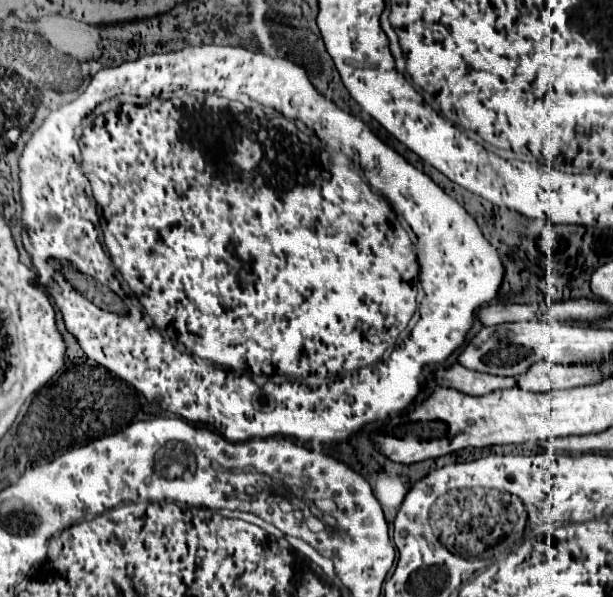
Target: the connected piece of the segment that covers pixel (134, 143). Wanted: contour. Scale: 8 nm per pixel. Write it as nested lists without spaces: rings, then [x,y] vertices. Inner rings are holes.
[[[192,45],[192,47],[184,47],[184,49],[180,49],[180,51],[170,51],[170,53],[158,53],[158,55],[144,55],[144,57],[138,57],[138,59],[136,59],[136,61],[126,61],[126,63],[122,63],[122,65],[118,65],[118,66],[114,66],[114,67],[106,67],[106,68],[102,68],[102,69],[101,69],[101,70],[99,70],[99,71],[98,71],[98,72],[97,72],[97,73],[96,73],[96,74],[95,74],[95,75],[94,75],[94,76],[93,76],[93,77],[92,77],[92,79],[91,79],[91,81],[90,81],[90,83],[89,83],[89,85],[88,85],[88,86],[87,86],[87,89],[86,89],[86,90],[84,90],[84,91],[78,91],[78,89],[70,89],[70,87],[72,87],[72,85],[70,85],[70,83],[66,83],[66,85],[60,85],[60,87],[56,87],[56,91],[54,91],[54,89],[50,89],[50,85],[48,85],[48,87],[40,87],[40,89],[38,89],[38,91],[40,91],[40,95],[53,95],[53,96],[54,96],[54,98],[55,98],[55,102],[58,102],[58,103],[57,103],[57,104],[58,104],[58,106],[56,106],[56,107],[55,107],[55,108],[54,108],[54,109],[53,109],[53,110],[52,110],[52,113],[50,113],[50,115],[48,115],[48,117],[46,117],[46,119],[44,119],[44,123],[42,123],[42,125],[40,125],[40,127],[38,127],[38,129],[36,129],[36,131],[34,131],[34,133],[32,133],[32,137],[30,137],[30,139],[28,139],[28,141],[26,141],[26,145],[24,145],[24,151],[22,151],[22,155],[20,155],[20,161],[18,161],[18,163],[20,163],[20,173],[18,173],[18,177],[20,177],[20,201],[22,201],[22,241],[24,241],[24,249],[26,249],[26,251],[28,251],[28,253],[30,253],[30,255],[32,255],[32,265],[34,265],[34,269],[36,269],[36,271],[38,271],[38,285],[40,285],[40,287],[42,287],[42,289],[44,289],[44,291],[48,291],[48,293],[50,293],[50,295],[52,295],[52,297],[54,297],[54,301],[56,301],[56,305],[58,305],[58,309],[60,309],[60,313],[62,313],[62,317],[64,317],[64,323],[66,323],[66,329],[68,329],[68,331],[70,331],[70,333],[72,333],[72,335],[74,335],[74,337],[76,337],[76,341],[78,341],[78,345],[80,345],[80,349],[82,349],[82,351],[84,351],[84,353],[86,353],[86,357],[88,357],[88,359],[92,359],[92,361],[96,361],[96,363],[100,363],[100,365],[102,365],[102,367],[106,367],[106,369],[108,369],[108,371],[112,371],[112,373],[114,373],[114,375],[118,375],[118,377],[120,377],[120,379],[124,379],[124,381],[126,381],[126,383],[130,383],[130,385],[132,385],[132,387],[134,387],[134,389],[136,389],[136,391],[138,391],[138,393],[142,393],[142,395],[144,395],[144,397],[146,397],[146,399],[148,399],[148,401],[150,401],[150,403],[158,403],[158,405],[160,405],[160,407],[162,407],[162,409],[164,409],[164,411],[170,411],[170,413],[174,413],[174,415],[180,415],[180,417],[182,417],[182,419],[186,419],[186,421],[190,421],[190,423],[206,423],[206,425],[214,425],[214,427],[216,427],[216,431],[218,431],[218,433],[220,433],[220,435],[224,435],[224,439],[228,439],[228,441],[232,441],[232,443],[240,443],[240,441],[248,441],[248,439],[254,439],[254,437],[274,437],[274,435],[278,435],[278,437],[286,437],[286,439],[288,439],[288,437],[292,437],[292,439],[300,439],[300,441],[310,441],[310,443],[342,443],[342,441],[348,441],[348,439],[350,439],[350,437],[352,437],[352,435],[356,435],[356,433],[358,433],[358,431],[360,431],[360,429],[362,429],[362,427],[366,427],[366,425],[370,425],[370,423],[374,423],[374,421],[378,421],[378,419],[386,419],[386,417],[388,417],[388,415],[390,415],[390,413],[398,413],[398,411],[404,411],[404,409],[406,409],[406,407],[408,407],[408,405],[410,405],[410,403],[412,403],[412,401],[414,401],[414,399],[416,399],[416,397],[418,397],[418,395],[420,395],[420,393],[422,393],[422,375],[424,375],[424,369],[426,369],[426,371],[430,371],[430,369],[434,369],[434,367],[440,367],[440,365],[442,365],[442,363],[446,363],[446,359],[448,359],[448,357],[450,357],[450,355],[452,355],[452,353],[454,353],[454,351],[456,351],[456,349],[458,349],[458,347],[460,347],[460,345],[464,345],[464,343],[466,343],[466,337],[468,337],[468,331],[470,331],[470,329],[472,329],[472,325],[474,325],[474,319],[476,319],[476,311],[478,311],[478,309],[480,309],[480,307],[482,307],[482,305],[486,305],[486,303],[490,303],[490,301],[492,301],[492,299],[494,299],[494,297],[496,297],[496,295],[498,295],[498,291],[500,291],[500,287],[502,287],[502,281],[504,281],[504,275],[506,275],[506,269],[504,269],[504,263],[502,263],[502,257],[500,257],[500,253],[498,253],[498,249],[496,249],[496,247],[494,247],[494,245],[490,245],[490,243],[488,243],[488,239],[486,239],[486,237],[484,237],[484,235],[482,235],[482,231],[480,231],[480,227],[478,227],[478,225],[476,225],[476,221],[474,221],[474,217],[472,217],[472,215],[470,215],[470,213],[468,213],[468,211],[466,211],[466,209],[464,209],[464,207],[462,207],[462,205],[460,205],[460,203],[458,203],[458,201],[456,201],[456,199],[452,199],[452,197],[450,197],[450,195],[446,195],[446,193],[444,193],[444,191],[442,191],[442,189],[440,189],[440,187],[438,187],[438,185],[436,185],[436,183],[434,183],[434,181],[432,181],[432,179],[430,179],[430,177],[428,177],[428,175],[426,175],[426,173],[424,173],[424,171],[420,171],[420,169],[416,169],[416,167],[414,167],[414,165],[410,165],[410,163],[408,163],[408,161],[406,161],[406,159],[404,159],[404,157],[402,157],[402,155],[400,155],[400,153],[396,153],[396,151],[394,151],[394,149],[392,149],[392,147],[390,147],[390,145],[386,145],[386,143],[384,143],[384,141],[382,141],[382,139],[378,139],[378,137],[376,137],[376,135],[374,135],[374,133],[372,133],[372,131],[370,131],[370,129],[368,129],[368,127],[366,127],[366,125],[364,125],[364,123],[362,123],[362,119],[358,119],[358,117],[354,117],[354,115],[350,115],[350,113],[346,113],[346,111],[342,111],[342,109],[340,109],[340,107],[336,107],[336,105],[334,105],[334,103],[332,103],[332,101],[330,101],[330,99],[326,99],[326,97],[324,97],[324,95],[322,95],[322,93],[318,93],[318,89],[316,89],[316,87],[314,87],[314,85],[312,85],[312,83],[310,83],[310,79],[308,79],[308,75],[306,75],[306,71],[304,71],[304,69],[302,69],[302,67],[300,67],[300,65],[296,65],[296,63],[292,63],[292,61],[288,61],[288,59],[282,59],[282,57],[276,57],[276,55],[266,55],[266,53],[262,53],[262,51],[250,51],[250,49],[244,49],[244,47],[230,47],[230,45]],[[210,93],[218,93],[218,95],[216,95],[216,97],[226,97],[226,99],[228,99],[228,101],[222,101],[222,99],[220,99],[220,101],[212,101],[212,99],[208,99],[208,95],[210,95]],[[234,93],[248,93],[248,95],[250,95],[250,97],[252,97],[252,99],[256,99],[256,101],[258,101],[258,103],[262,103],[262,105],[264,105],[264,107],[272,107],[272,109],[276,109],[276,111],[280,111],[280,113],[276,113],[276,111],[272,111],[272,113],[270,113],[270,111],[266,111],[266,109],[264,109],[264,107],[262,107],[262,105],[258,105],[258,103],[252,103],[252,105],[242,105],[242,103],[238,103],[238,101],[234,101],[234,103],[232,103],[232,99],[234,99]],[[110,95],[114,95],[114,97],[116,97],[116,107],[112,107],[112,109],[108,109],[108,111],[104,111],[104,113],[98,113],[98,115],[96,115],[96,117],[94,117],[94,119],[92,119],[92,121],[90,121],[90,125],[88,125],[88,127],[84,127],[84,131],[82,131],[82,137],[80,137],[80,149],[78,149],[78,141],[76,141],[76,135],[77,135],[77,134],[76,134],[76,133],[79,133],[79,132],[80,132],[80,131],[81,131],[81,129],[79,129],[79,127],[82,127],[82,122],[83,122],[83,119],[84,119],[84,118],[85,118],[85,117],[90,117],[90,116],[95,116],[95,115],[94,115],[94,110],[95,110],[95,108],[96,108],[96,107],[97,107],[97,106],[98,106],[98,105],[99,105],[99,104],[101,104],[101,102],[103,102],[103,101],[104,101],[104,100],[106,100],[106,99],[107,99],[107,98],[109,98],[109,97],[110,97]],[[282,113],[290,113],[290,117],[292,117],[292,119],[300,119],[300,121],[304,121],[304,123],[306,123],[306,125],[308,125],[308,127],[312,127],[312,129],[316,129],[316,135],[320,135],[320,137],[324,137],[324,141],[326,141],[326,143],[328,143],[328,145],[326,145],[326,143],[322,143],[322,139],[320,139],[320,137],[316,137],[316,135],[310,135],[310,133],[304,133],[304,131],[302,131],[302,129],[300,129],[300,127],[298,127],[298,125],[296,125],[296,121],[292,121],[292,119],[286,119],[286,117],[284,117],[284,115],[282,115]],[[330,133],[338,133],[338,137],[336,137],[336,139],[338,139],[338,141],[336,141],[336,143],[332,143],[332,145],[336,145],[336,147],[340,147],[340,145],[344,145],[344,147],[342,147],[342,151],[344,151],[344,153],[340,153],[340,149],[338,149],[338,151],[328,151],[328,147],[330,147]],[[350,149],[352,149],[352,151],[354,151],[354,155],[356,155],[356,157],[358,157],[358,161],[360,161],[360,165],[362,165],[362,169],[364,169],[364,171],[366,171],[366,173],[368,173],[368,175],[370,175],[370,179],[368,179],[368,175],[366,175],[366,179],[364,179],[364,171],[360,171],[360,165],[358,165],[358,161],[352,161],[352,159],[350,159],[350,157],[348,157],[348,155],[346,155],[346,153],[348,153],[348,151],[350,151]],[[88,181],[90,181],[90,189],[92,189],[92,197],[94,197],[94,201],[96,201],[96,203],[98,203],[98,207],[100,207],[100,213],[102,213],[102,215],[100,215],[100,218],[99,218],[99,216],[98,216],[98,215],[96,215],[96,213],[92,213],[92,209],[90,209],[90,199],[88,199],[88,195],[86,195],[86,191],[84,191],[84,187],[86,187],[86,185],[87,185],[87,183],[88,183]],[[394,211],[398,211],[398,215],[402,215],[402,217],[404,217],[404,219],[408,219],[408,225],[410,225],[410,227],[412,227],[412,231],[414,231],[414,233],[416,233],[416,237],[418,237],[418,243],[416,243],[416,247],[418,247],[418,257],[416,257],[416,251],[414,251],[414,245],[412,245],[412,241],[410,241],[410,237],[408,237],[408,233],[406,233],[406,231],[404,231],[404,227],[402,227],[402,225],[400,225],[400,223],[398,223],[398,217],[396,217],[396,213],[394,213]],[[99,220],[100,220],[100,229],[102,229],[102,235],[104,235],[104,241],[102,241],[102,243],[100,243],[100,239],[98,239],[98,229],[99,229]],[[50,257],[60,257],[60,259],[66,259],[66,261],[68,261],[68,263],[72,263],[72,265],[79,265],[79,266],[81,266],[81,268],[87,268],[87,274],[86,274],[86,275],[87,275],[87,276],[89,276],[89,277],[91,277],[91,278],[92,278],[92,279],[94,279],[94,280],[97,280],[97,281],[99,281],[99,282],[101,282],[101,283],[102,283],[102,284],[107,284],[107,285],[108,285],[108,284],[111,284],[111,283],[112,283],[112,282],[113,282],[113,281],[115,281],[115,279],[116,279],[116,278],[115,278],[115,273],[116,273],[116,271],[114,271],[114,265],[116,265],[116,269],[118,269],[118,271],[120,271],[120,273],[122,273],[122,277],[124,277],[124,283],[126,283],[126,285],[128,285],[128,289],[130,289],[130,295],[132,295],[132,297],[134,297],[134,299],[136,299],[136,301],[138,301],[138,305],[140,305],[140,307],[138,307],[138,305],[136,305],[136,303],[134,303],[134,301],[132,301],[132,297],[130,297],[130,295],[128,295],[128,293],[126,293],[126,289],[124,289],[124,287],[122,287],[122,289],[120,289],[120,293],[118,293],[118,295],[120,295],[120,297],[122,297],[122,299],[124,299],[124,303],[126,303],[126,307],[128,307],[128,313],[126,313],[126,315],[118,315],[118,313],[110,313],[110,311],[102,311],[102,309],[98,309],[98,307],[96,307],[96,305],[94,305],[94,303],[88,303],[88,301],[86,301],[86,299],[84,299],[84,297],[82,297],[82,295],[80,295],[80,293],[78,293],[78,291],[74,291],[74,289],[72,289],[72,285],[70,285],[70,283],[66,283],[66,281],[64,281],[64,279],[62,279],[62,277],[60,277],[60,275],[58,275],[58,273],[56,273],[56,271],[54,271],[54,267],[52,267],[52,263],[50,263],[50,261],[48,261],[48,259],[50,259]],[[418,261],[420,261],[420,263],[422,263],[422,265],[424,265],[424,271],[422,271],[422,279],[420,279],[420,281],[422,281],[422,287],[424,287],[424,291],[426,291],[426,297],[424,297],[424,301],[422,301],[422,303],[420,303],[420,305],[418,305],[418,307],[422,307],[422,311],[420,311],[420,319],[418,319],[418,323],[416,323],[416,327],[414,327],[414,333],[412,333],[412,335],[410,335],[410,337],[408,337],[408,339],[404,339],[404,343],[402,343],[402,345],[396,345],[396,341],[398,341],[398,337],[400,337],[400,333],[402,333],[402,331],[404,331],[404,329],[406,329],[406,327],[408,327],[408,323],[410,323],[410,319],[412,319],[412,315],[414,315],[414,313],[416,313],[416,295],[418,295],[418,289],[416,289],[416,283],[418,283],[418,281],[416,281],[416,279],[418,279]],[[142,311],[144,311],[144,315],[148,315],[148,317],[150,317],[150,319],[152,319],[152,327],[150,327],[150,325],[146,325],[146,323],[144,323],[144,315],[142,315]],[[388,349],[392,349],[392,353],[390,353],[390,355],[388,355],[388,361],[386,361],[386,357],[384,357],[384,355],[386,355],[386,351],[388,351]],[[252,377],[268,377],[268,381],[270,381],[270,383],[268,383],[268,385],[266,385],[266,391],[268,391],[268,393],[272,393],[272,397],[274,397],[274,403],[276,403],[276,405],[274,405],[274,409],[270,409],[270,411],[258,411],[258,409],[256,409],[256,407],[254,407],[254,403],[252,403],[252,397],[254,397],[254,393],[256,393],[256,385],[254,385],[254,381],[252,381]]]

